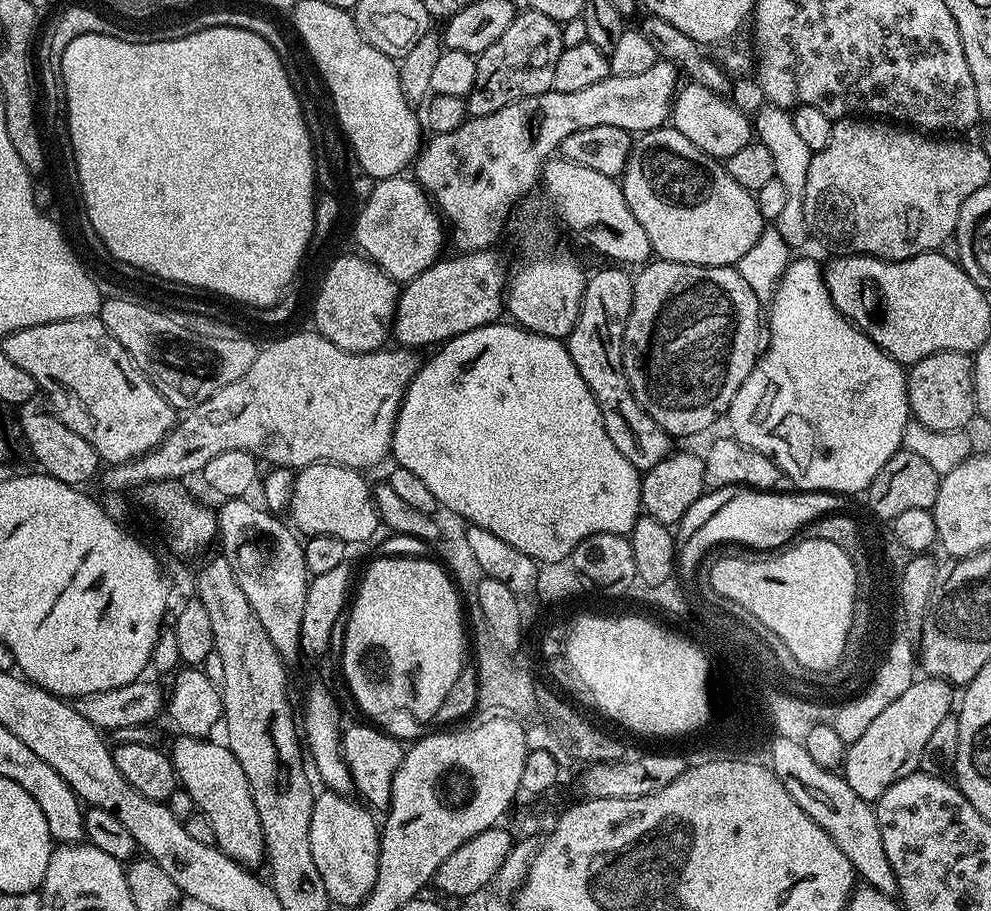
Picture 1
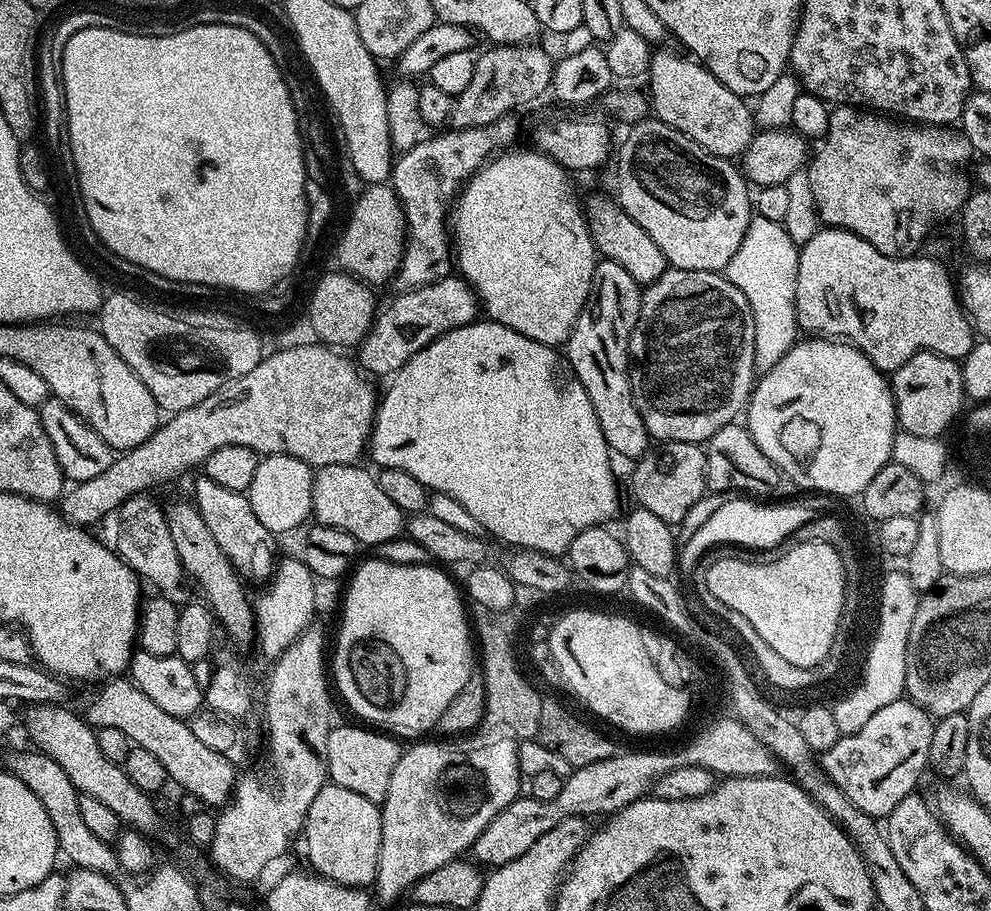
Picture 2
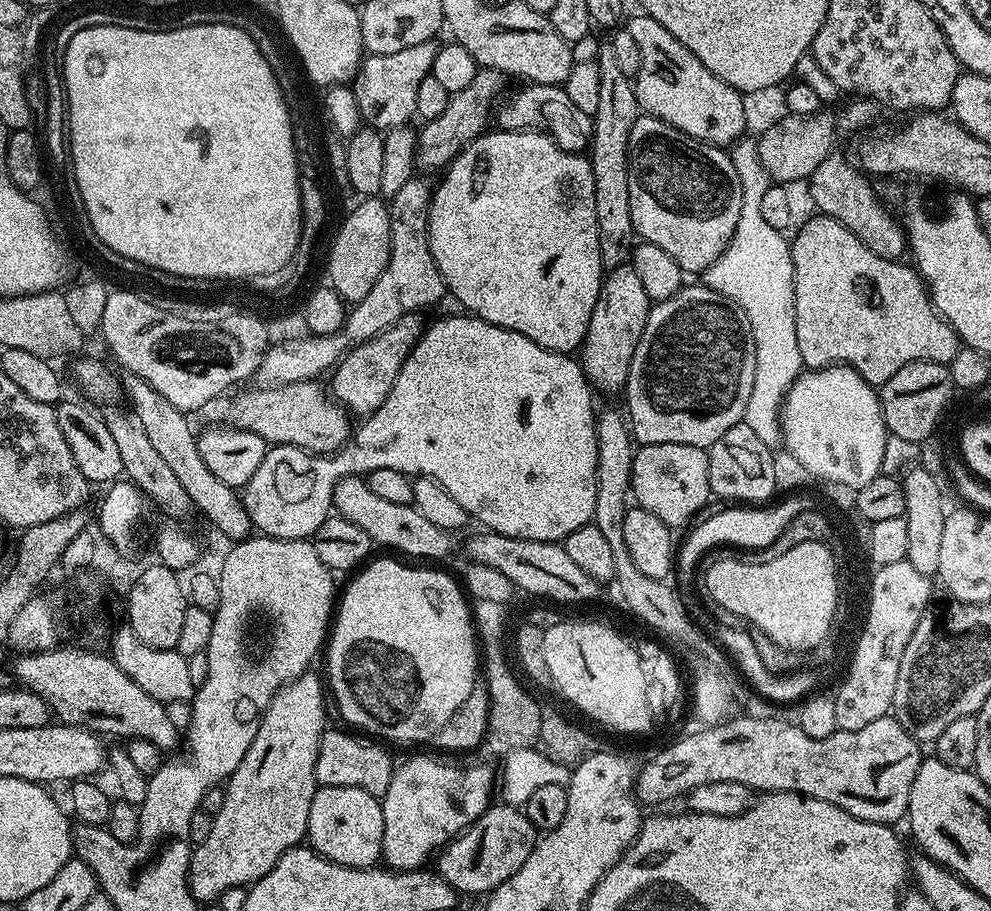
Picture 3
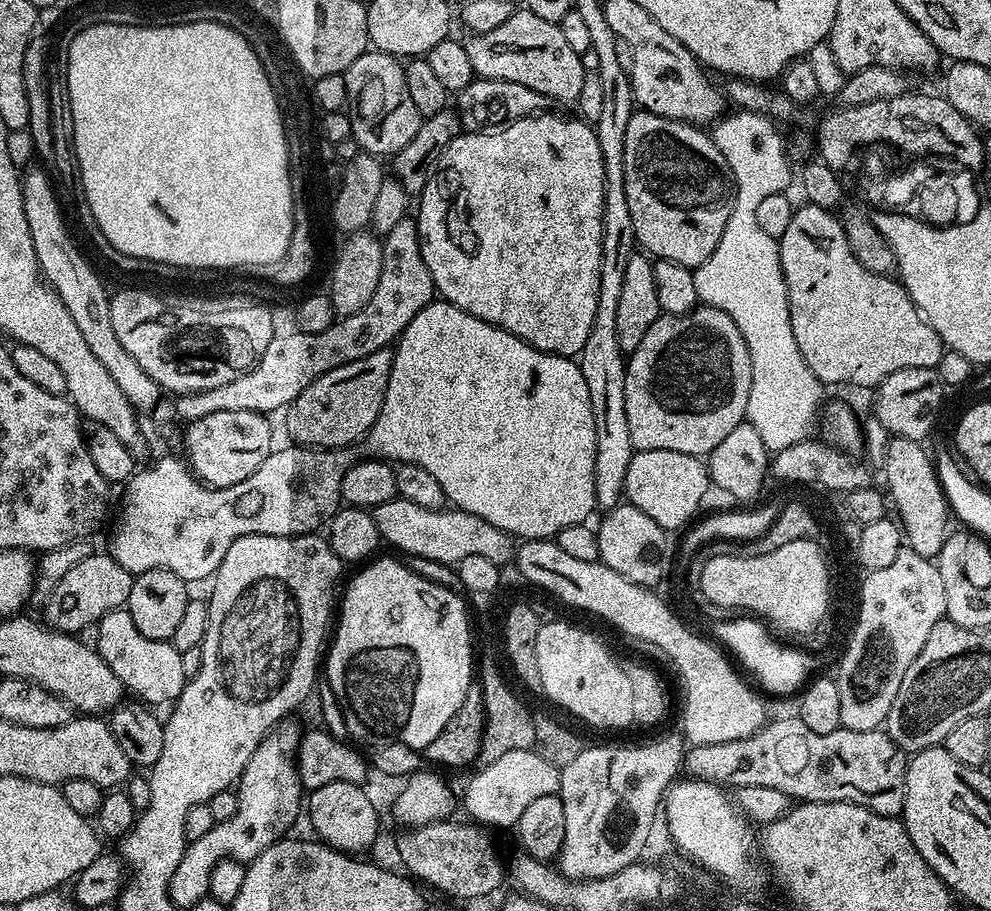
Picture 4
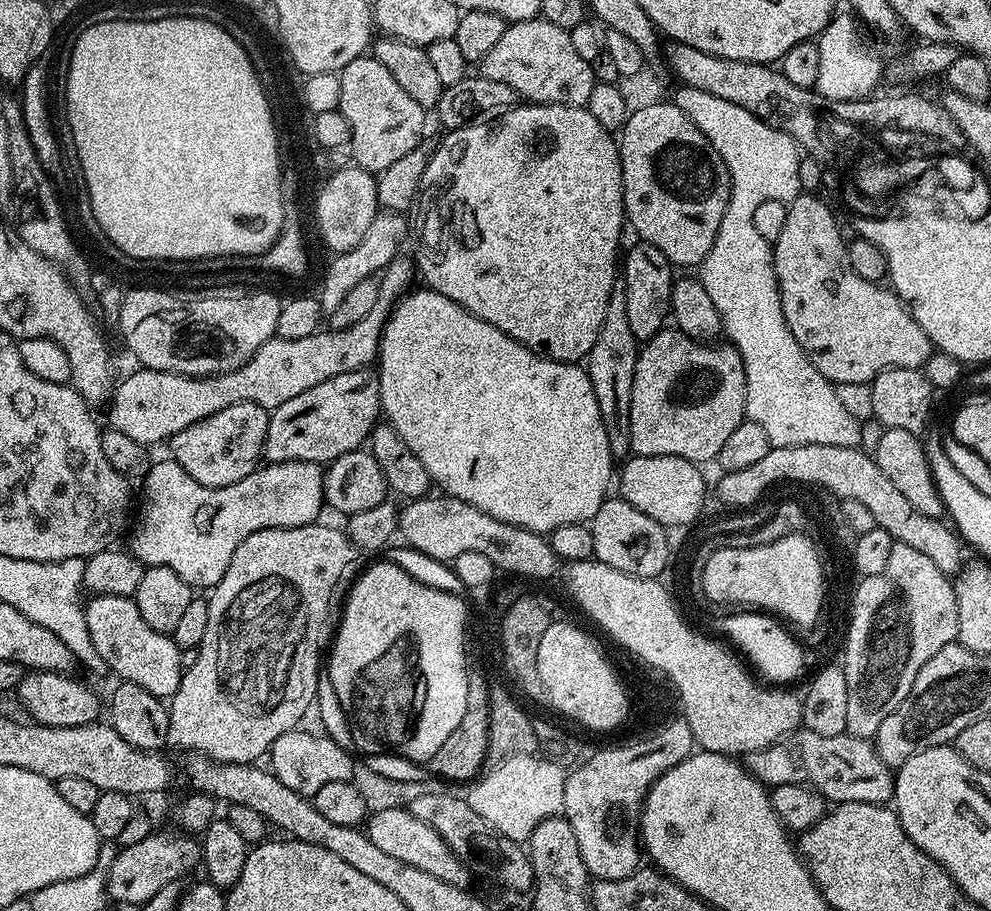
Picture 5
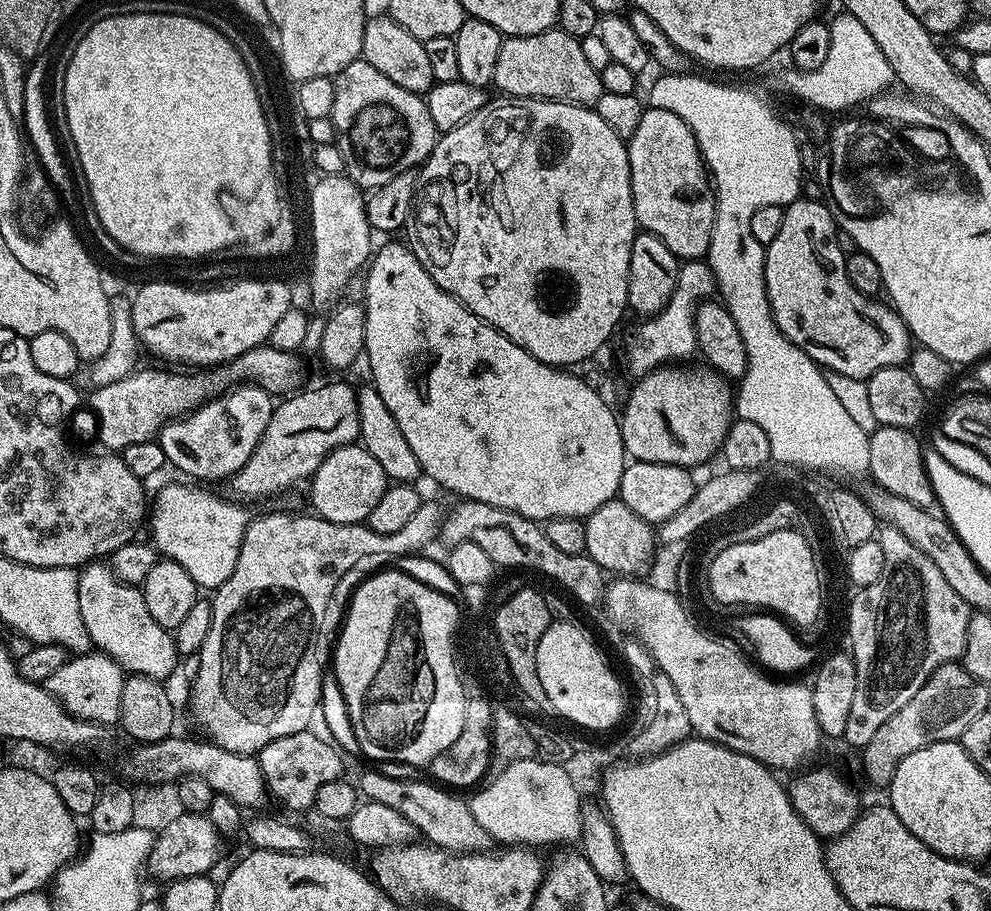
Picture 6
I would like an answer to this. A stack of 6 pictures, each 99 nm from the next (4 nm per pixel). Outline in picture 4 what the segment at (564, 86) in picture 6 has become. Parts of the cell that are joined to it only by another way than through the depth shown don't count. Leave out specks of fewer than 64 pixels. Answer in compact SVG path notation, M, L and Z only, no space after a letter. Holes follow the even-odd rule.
M516 10L502 26L486 30L483 34L472 34L463 41L466 54L470 54L470 66L477 77L485 80L518 82L530 86L549 101L579 101L582 82L586 75L580 53L566 43L559 24L546 22L526 10Z

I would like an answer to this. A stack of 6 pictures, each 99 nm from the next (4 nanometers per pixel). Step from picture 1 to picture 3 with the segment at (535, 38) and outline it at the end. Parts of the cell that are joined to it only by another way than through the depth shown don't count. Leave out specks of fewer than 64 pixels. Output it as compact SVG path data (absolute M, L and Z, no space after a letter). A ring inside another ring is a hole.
M480 68L474 74L474 82L466 86L466 90L453 92L446 102L446 110L438 114L438 118L423 121L416 138L415 167L421 173L430 172L434 168L443 170L452 163L452 159L472 140L484 135L494 112L494 105L505 95L506 77L493 68Z

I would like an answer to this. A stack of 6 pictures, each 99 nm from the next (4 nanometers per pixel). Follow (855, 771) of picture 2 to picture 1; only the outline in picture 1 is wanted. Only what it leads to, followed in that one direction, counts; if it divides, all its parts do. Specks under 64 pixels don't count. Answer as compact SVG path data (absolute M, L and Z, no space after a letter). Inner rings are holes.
M931 678L913 679L910 690L899 696L895 702L890 702L878 718L858 738L858 742L847 745L842 765L844 780L852 787L854 794L858 794L869 802L879 800L898 778L906 778L920 767L922 749L930 738L930 733L941 724L953 711L953 685L947 680L933 680Z

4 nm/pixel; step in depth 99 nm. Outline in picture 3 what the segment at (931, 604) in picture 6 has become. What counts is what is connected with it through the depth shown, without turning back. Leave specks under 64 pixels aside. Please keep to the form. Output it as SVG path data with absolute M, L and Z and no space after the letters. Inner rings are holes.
M908 559L891 563L877 576L871 620L860 643L852 676L849 676L847 684L834 692L839 731L862 730L862 726L870 726L870 722L889 715L894 698L894 682L898 682L898 666L902 662L906 642L910 642L910 634L914 634L918 622L929 611L932 583L929 577L918 574Z

